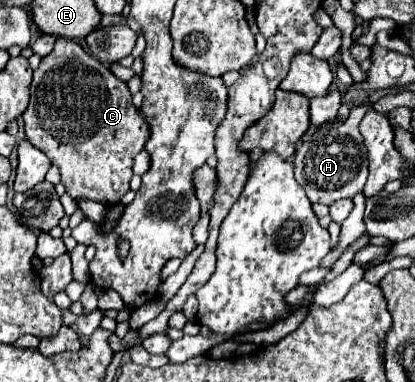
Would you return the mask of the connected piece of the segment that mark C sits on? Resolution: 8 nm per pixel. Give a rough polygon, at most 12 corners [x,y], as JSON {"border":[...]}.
{"border":[[72,39],[34,71],[28,141],[72,197],[120,203],[150,137]]}

